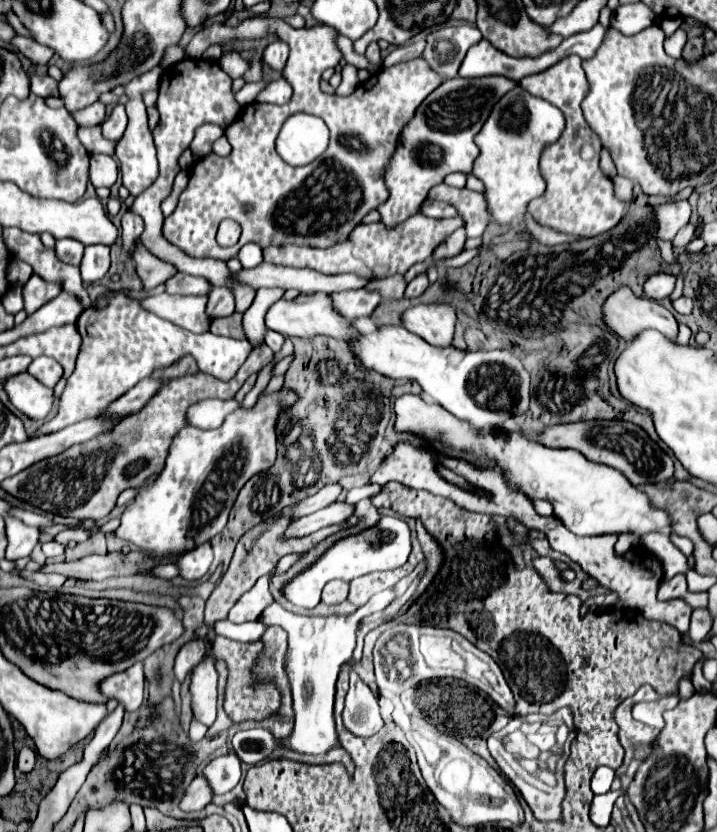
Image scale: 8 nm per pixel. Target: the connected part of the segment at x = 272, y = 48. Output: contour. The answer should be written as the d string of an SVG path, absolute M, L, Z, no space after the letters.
M274 39L274 41L264 49L264 63L270 65L274 71L282 71L284 65L286 65L288 53L290 53L288 43L286 43L286 41L280 41L280 39Z

